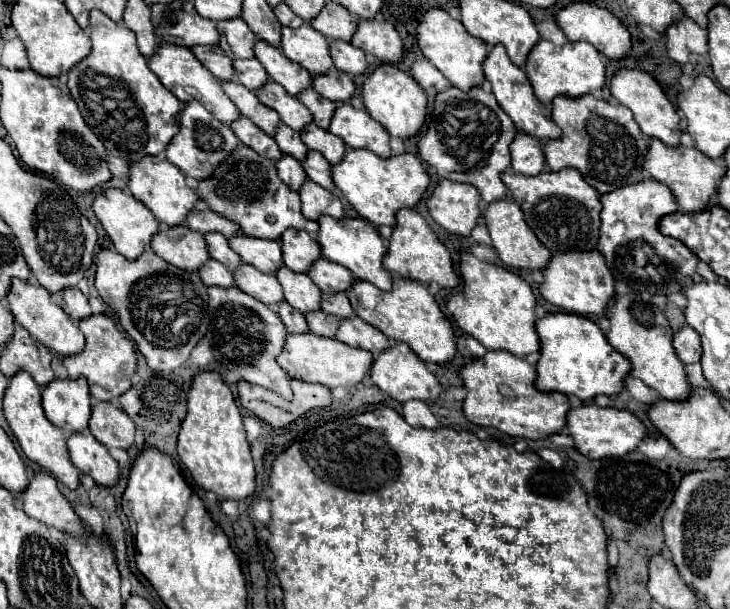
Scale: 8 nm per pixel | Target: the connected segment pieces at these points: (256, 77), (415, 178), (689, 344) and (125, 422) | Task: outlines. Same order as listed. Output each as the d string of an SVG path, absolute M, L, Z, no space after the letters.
M238 59L234 61L234 69L236 69L236 79L250 91L264 87L264 83L268 81L268 73L258 59Z
M348 149L344 159L338 165L332 165L332 179L362 219L388 227L396 225L396 213L400 209L414 209L430 187L430 175L426 175L426 169L416 155L404 153L380 159L366 149Z
M684 325L680 331L676 331L674 335L674 349L678 353L678 357L682 359L682 363L698 363L700 355L702 355L702 345L700 345L700 335Z
M102 401L92 407L90 433L108 449L110 447L128 449L134 443L136 425L122 409Z

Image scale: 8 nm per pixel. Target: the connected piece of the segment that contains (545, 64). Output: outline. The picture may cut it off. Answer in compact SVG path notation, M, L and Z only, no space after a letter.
M540 41L528 55L526 67L524 67L532 87L534 95L538 97L540 103L550 105L554 97L564 95L570 99L578 99L582 95L588 95L596 89L602 89L606 83L606 65L602 55L586 41L576 41L576 43L566 43L562 47L550 43L550 41Z

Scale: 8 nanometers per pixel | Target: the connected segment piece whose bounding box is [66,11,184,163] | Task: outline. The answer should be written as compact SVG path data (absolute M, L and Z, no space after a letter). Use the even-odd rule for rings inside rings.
M92 11L90 39L92 39L92 53L70 71L66 83L74 101L82 111L86 125L98 135L98 139L102 139L104 147L112 155L128 163L136 163L146 155L162 153L168 147L170 139L178 133L178 115L184 105L174 95L170 95L166 87L162 87L160 79L150 71L146 57L138 51L136 35L130 29L126 29L122 23L112 21L102 11Z

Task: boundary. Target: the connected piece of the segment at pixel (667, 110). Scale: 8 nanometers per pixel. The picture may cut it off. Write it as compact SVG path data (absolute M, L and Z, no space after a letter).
M622 69L612 77L610 91L612 91L612 95L616 97L618 103L622 103L624 107L628 107L632 111L634 121L638 123L640 131L646 137L660 139L668 147L678 147L680 145L680 135L682 135L680 117L678 117L674 105L662 93L662 87L654 81L652 75L648 75L644 71L638 71L638 69Z

